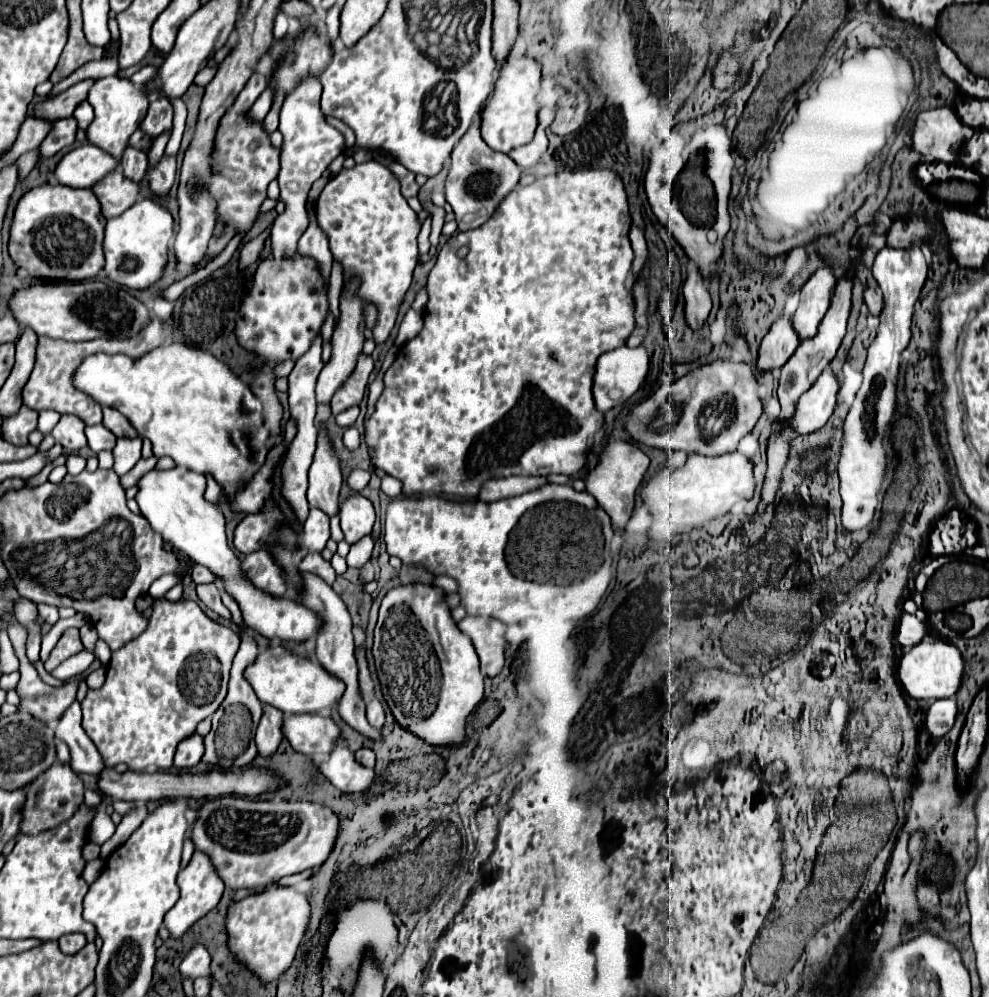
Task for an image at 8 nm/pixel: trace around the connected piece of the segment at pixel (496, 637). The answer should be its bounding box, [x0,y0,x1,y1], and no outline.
[457,616,505,678]

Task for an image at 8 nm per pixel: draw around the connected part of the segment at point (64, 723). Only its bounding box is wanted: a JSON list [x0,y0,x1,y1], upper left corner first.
[57,700,105,774]

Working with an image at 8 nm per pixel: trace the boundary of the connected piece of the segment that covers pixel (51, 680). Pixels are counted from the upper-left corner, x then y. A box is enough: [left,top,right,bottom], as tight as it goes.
[33,660,65,687]

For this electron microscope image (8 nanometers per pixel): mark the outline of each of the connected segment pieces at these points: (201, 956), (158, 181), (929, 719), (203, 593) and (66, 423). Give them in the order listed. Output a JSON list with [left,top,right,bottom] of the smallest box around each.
[[181,946,211,978],[147,156,177,196],[925,698,957,738],[197,584,231,620],[53,414,87,452]]

